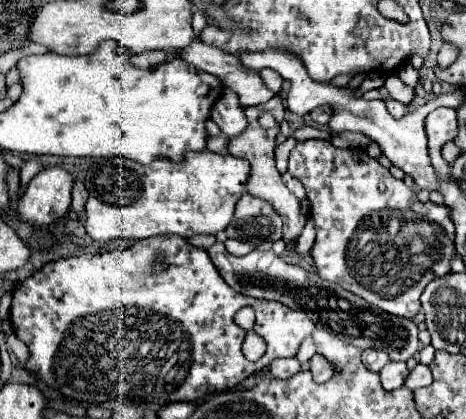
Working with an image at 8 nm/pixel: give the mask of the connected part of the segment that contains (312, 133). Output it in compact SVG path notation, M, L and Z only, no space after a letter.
M304 126L303 128L298 129L294 137L298 141L305 141L308 139L322 139L322 140L330 140L329 133L325 130L319 130L317 128L312 128L310 126Z

